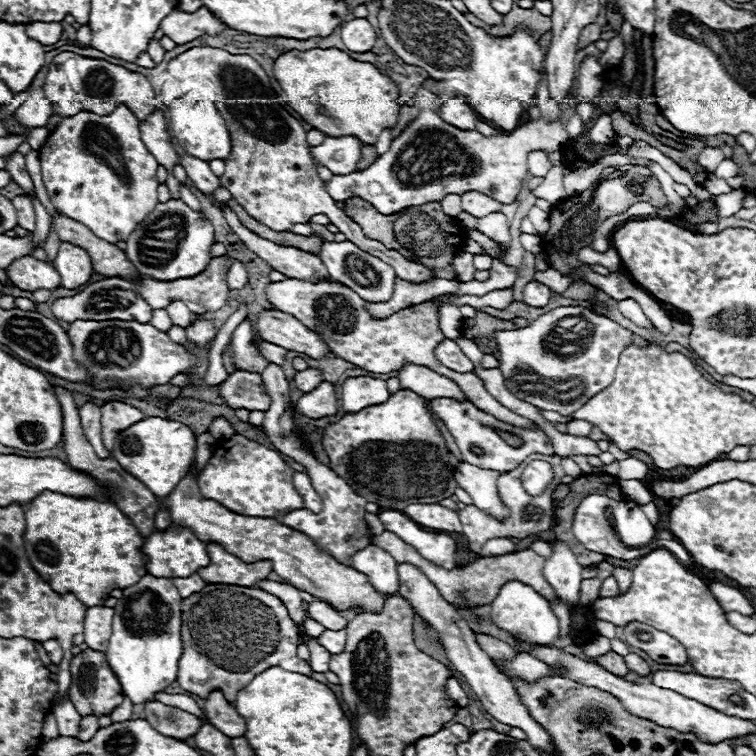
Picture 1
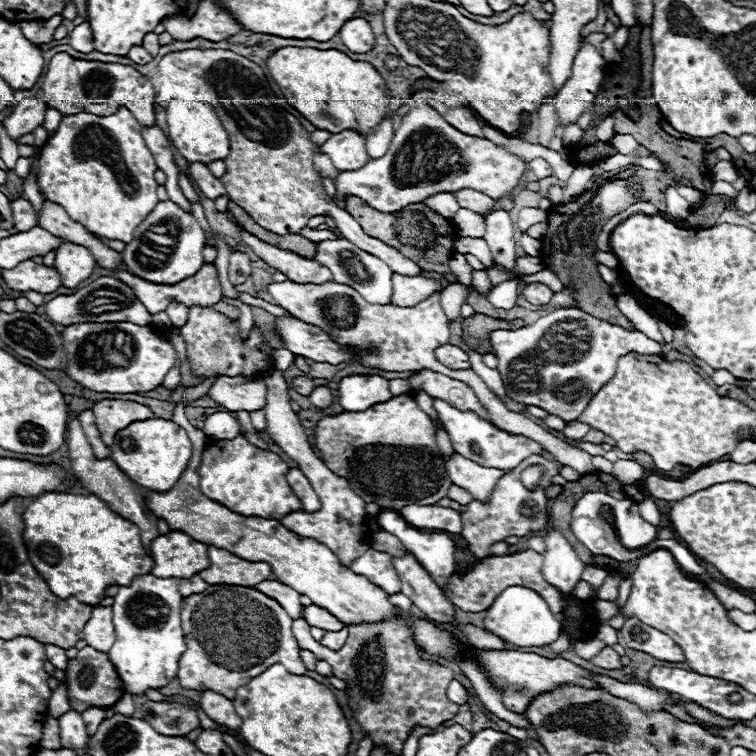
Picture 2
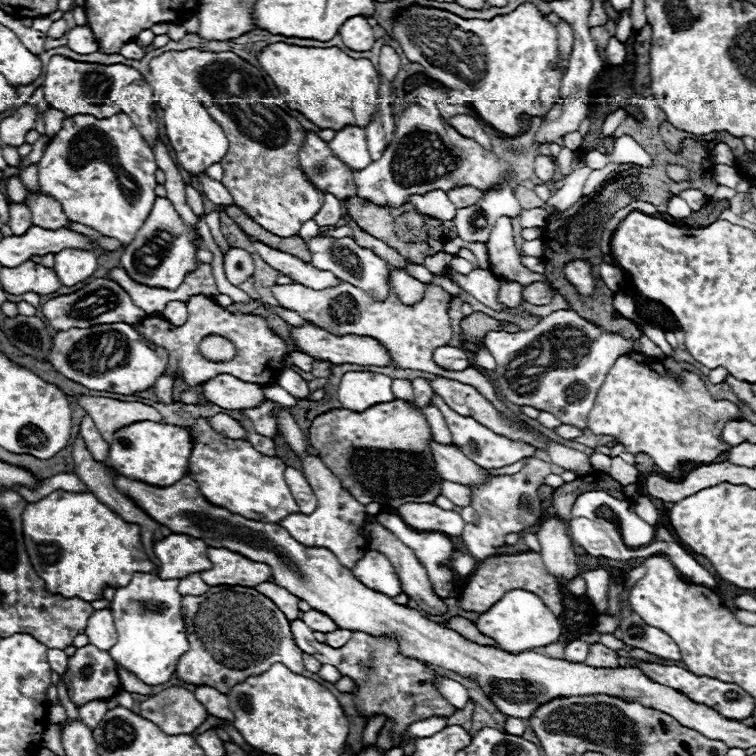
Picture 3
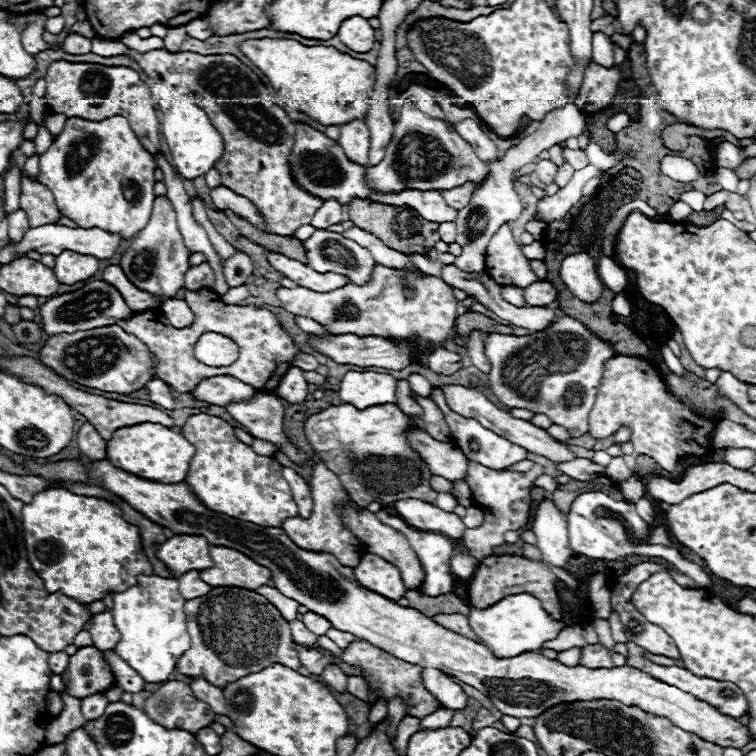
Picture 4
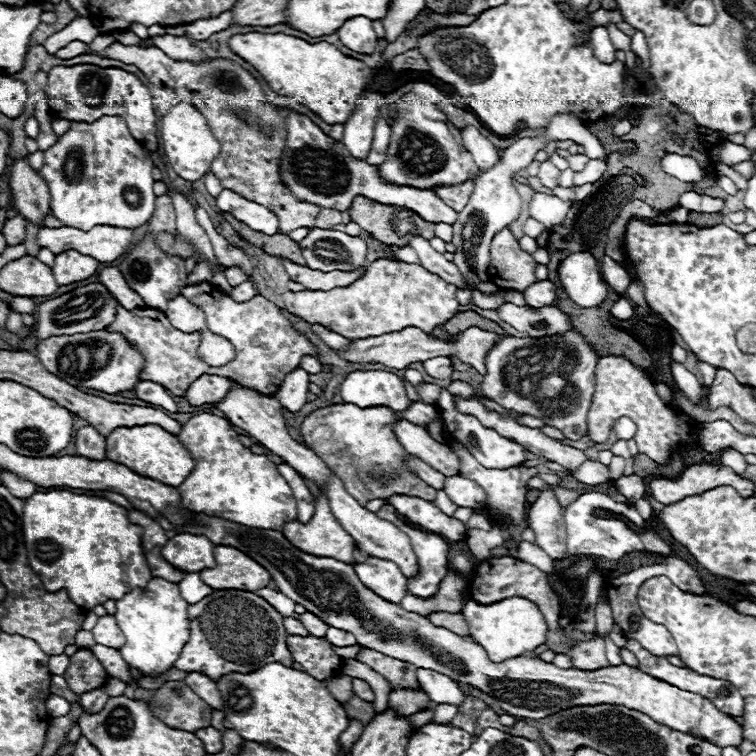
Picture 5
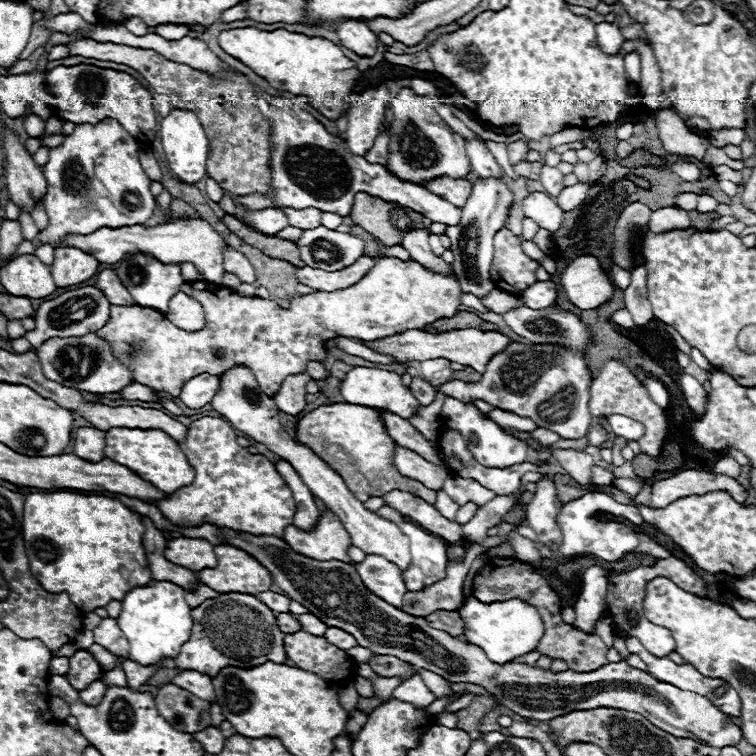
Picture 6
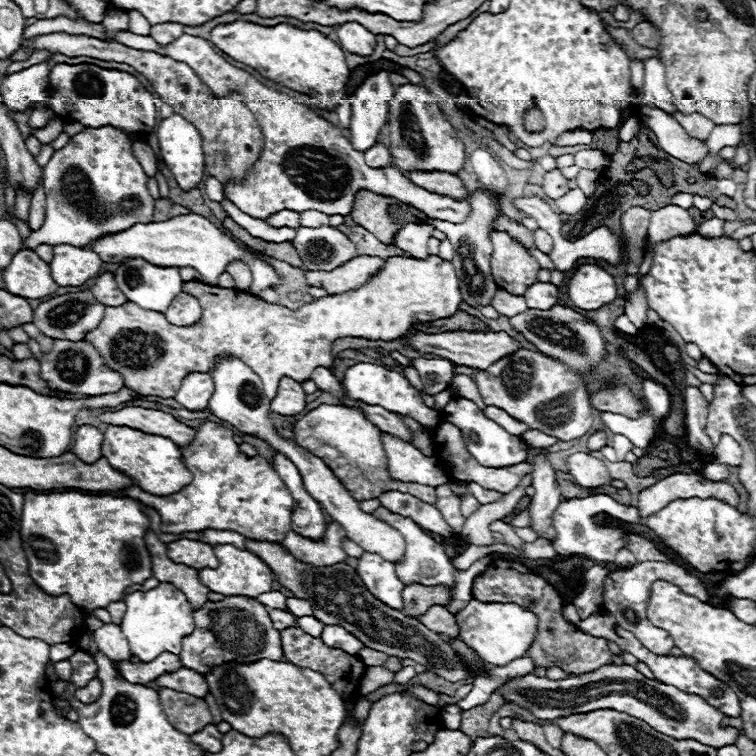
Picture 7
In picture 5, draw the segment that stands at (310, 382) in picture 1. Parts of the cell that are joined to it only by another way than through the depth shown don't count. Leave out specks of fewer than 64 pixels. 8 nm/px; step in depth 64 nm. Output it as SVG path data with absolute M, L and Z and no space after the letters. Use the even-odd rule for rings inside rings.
M298 368L296 372L290 372L284 378L284 382L278 388L278 392L274 394L274 398L280 402L282 408L286 408L290 412L298 412L306 404L308 382L310 382L308 380L308 372L304 372L302 368Z

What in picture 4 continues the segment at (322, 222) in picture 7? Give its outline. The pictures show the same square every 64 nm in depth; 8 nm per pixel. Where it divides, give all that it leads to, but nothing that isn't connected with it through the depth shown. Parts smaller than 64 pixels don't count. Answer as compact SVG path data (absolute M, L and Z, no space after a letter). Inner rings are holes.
M128 50L122 56L136 60L150 78L172 82L184 92L184 96L190 96L204 108L212 126L224 138L224 154L214 164L222 176L222 184L256 204L264 212L272 234L292 236L300 226L312 222L322 200L308 196L298 188L290 178L288 168L288 152L294 144L294 122L270 98L256 72L232 54L202 56L196 52L170 54L166 50L150 50L142 54Z

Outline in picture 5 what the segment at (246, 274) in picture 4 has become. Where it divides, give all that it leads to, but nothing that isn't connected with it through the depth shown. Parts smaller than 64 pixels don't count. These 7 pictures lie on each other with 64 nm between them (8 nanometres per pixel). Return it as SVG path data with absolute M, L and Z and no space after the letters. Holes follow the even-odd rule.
M226 268L224 270L224 276L226 276L226 280L228 280L228 284L234 288L234 286L238 286L238 284L242 284L244 280L246 280L246 274L240 270L240 268Z

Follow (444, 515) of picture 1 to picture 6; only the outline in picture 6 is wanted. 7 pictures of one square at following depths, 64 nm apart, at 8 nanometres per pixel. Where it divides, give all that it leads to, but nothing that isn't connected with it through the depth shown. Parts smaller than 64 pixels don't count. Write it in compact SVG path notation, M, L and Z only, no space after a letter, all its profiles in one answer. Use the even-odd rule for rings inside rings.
M392 490L392 492L384 494L382 500L386 506L390 506L396 512L400 512L402 516L410 518L420 528L424 528L448 542L458 542L462 538L462 526L458 522L450 522L432 504L420 500L414 494Z

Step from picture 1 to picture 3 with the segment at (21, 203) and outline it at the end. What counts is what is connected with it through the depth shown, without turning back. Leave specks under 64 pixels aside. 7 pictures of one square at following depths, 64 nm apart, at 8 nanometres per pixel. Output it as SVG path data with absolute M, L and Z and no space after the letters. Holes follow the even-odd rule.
M10 204L8 226L14 236L22 236L32 226L32 214L24 204Z

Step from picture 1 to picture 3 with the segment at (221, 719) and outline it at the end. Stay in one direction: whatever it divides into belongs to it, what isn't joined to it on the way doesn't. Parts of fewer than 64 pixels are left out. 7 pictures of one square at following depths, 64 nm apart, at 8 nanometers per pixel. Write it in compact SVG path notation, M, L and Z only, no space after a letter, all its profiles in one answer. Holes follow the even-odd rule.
M196 686L196 692L194 696L200 700L200 704L204 704L204 708L208 708L208 712L212 716L218 716L218 718L224 718L224 720L234 720L230 708L228 708L228 698L226 694L218 692L216 688L212 686Z

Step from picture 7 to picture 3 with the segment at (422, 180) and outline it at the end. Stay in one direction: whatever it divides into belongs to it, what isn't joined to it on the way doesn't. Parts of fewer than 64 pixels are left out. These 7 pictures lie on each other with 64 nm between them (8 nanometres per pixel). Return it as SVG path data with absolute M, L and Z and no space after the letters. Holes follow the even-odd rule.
M474 186L454 188L454 190L448 190L446 194L452 200L452 204L456 204L456 208L466 208L468 204L476 204L476 200L482 196L482 192Z

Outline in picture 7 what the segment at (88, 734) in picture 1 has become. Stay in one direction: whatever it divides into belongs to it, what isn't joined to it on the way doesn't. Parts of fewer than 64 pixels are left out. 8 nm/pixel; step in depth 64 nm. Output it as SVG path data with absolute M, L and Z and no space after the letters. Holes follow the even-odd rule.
M94 678L94 680L90 680L84 688L78 688L74 696L76 696L80 702L84 702L84 704L92 704L92 702L98 700L100 692L102 692L102 684L100 684L98 678Z

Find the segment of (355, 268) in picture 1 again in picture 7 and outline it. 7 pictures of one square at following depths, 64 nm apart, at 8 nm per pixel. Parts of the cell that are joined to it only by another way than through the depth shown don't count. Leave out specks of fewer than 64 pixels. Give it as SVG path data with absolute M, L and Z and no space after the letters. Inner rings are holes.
M298 228L292 240L304 268L338 268L356 256L356 244L338 228Z

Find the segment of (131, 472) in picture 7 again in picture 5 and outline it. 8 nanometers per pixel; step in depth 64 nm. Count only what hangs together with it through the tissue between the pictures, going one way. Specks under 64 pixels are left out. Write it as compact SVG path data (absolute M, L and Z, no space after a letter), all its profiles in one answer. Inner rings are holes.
M132 426L132 428L116 428L106 436L106 458L118 464L128 466L136 474L144 478L152 478L160 484L178 488L194 470L194 460L190 452L180 444L180 440L166 432L160 426Z

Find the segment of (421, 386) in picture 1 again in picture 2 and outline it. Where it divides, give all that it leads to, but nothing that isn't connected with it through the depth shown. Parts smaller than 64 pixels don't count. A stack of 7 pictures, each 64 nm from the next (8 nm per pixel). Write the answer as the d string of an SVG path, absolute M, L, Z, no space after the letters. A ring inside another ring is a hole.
M422 370L418 376L408 378L408 382L410 382L412 388L420 388L422 386L432 398L442 398L444 402L452 404L460 412L470 410L470 412L474 412L480 418L490 422L488 410L480 404L480 400L476 398L474 390L470 386L466 386L464 382L458 382L458 380L452 380L452 378L442 376L438 372L428 372L428 370Z

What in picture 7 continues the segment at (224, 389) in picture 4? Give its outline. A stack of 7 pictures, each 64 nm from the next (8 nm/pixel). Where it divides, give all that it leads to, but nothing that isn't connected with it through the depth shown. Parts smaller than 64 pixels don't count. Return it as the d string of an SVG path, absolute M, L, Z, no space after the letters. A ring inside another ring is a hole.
M194 372L182 380L174 400L186 410L204 410L208 406L212 392L214 392L212 378L208 374Z

